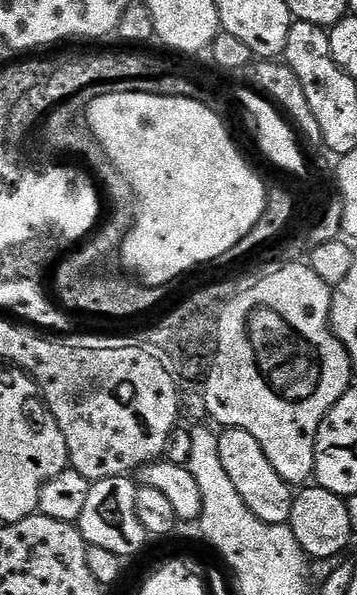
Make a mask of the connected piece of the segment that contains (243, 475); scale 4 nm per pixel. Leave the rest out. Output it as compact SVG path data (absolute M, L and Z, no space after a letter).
M226 429L218 437L220 443L220 463L224 463L224 471L228 474L228 479L232 479L236 487L236 495L244 499L244 507L269 525L284 525L289 522L292 515L292 503L294 502L295 490L285 481L280 479L276 472L276 467L268 463L268 455L264 455L264 447L248 435L248 431L239 429Z

